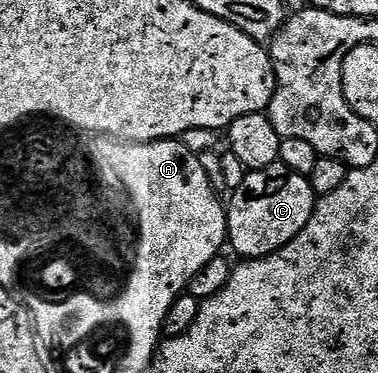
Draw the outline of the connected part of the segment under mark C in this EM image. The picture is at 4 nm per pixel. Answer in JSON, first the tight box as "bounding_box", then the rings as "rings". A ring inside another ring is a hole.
{"bounding_box":[226,164,316,260],"rings":[[[275,164],[267,170],[252,170],[247,173],[244,184],[229,195],[226,206],[226,233],[229,249],[234,249],[239,259],[257,260],[283,250],[308,224],[314,211],[316,195],[310,187],[310,179],[305,174],[297,174],[281,164]]]}

